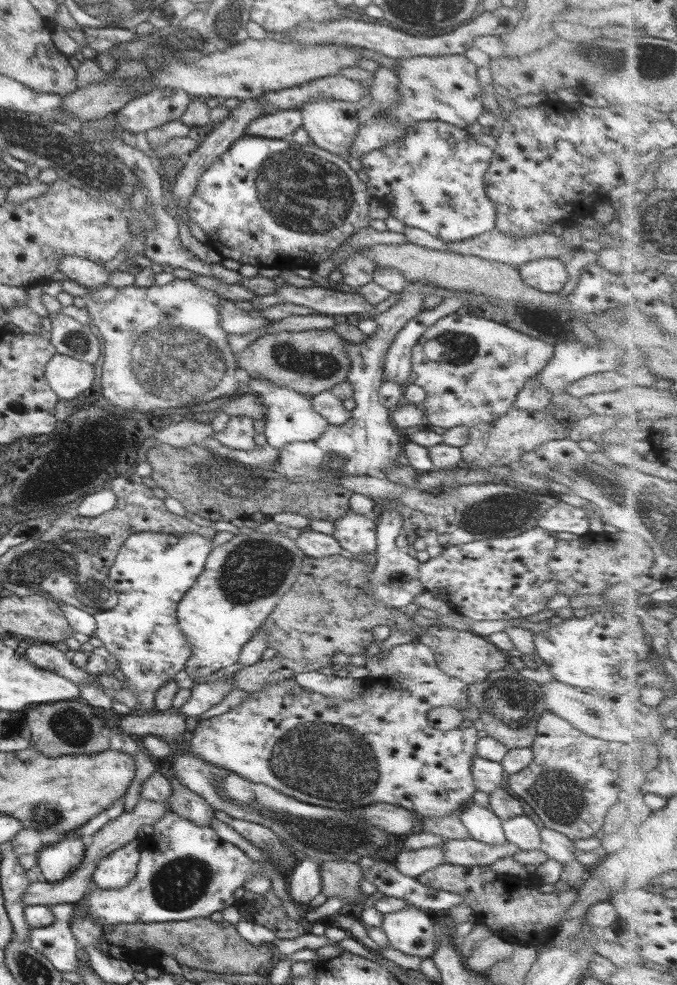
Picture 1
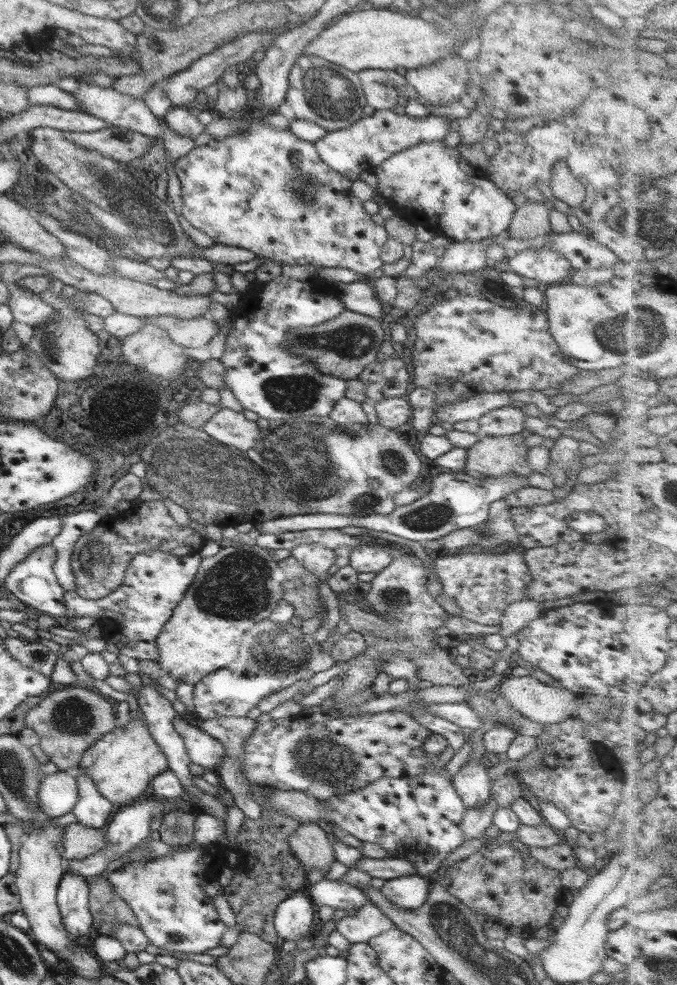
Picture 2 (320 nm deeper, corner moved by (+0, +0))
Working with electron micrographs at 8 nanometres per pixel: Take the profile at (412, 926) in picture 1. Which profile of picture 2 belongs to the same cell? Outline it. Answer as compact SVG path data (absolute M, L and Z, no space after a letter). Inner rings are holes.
M415 874L386 880L380 891L399 908L411 909L421 906L427 898L429 883Z

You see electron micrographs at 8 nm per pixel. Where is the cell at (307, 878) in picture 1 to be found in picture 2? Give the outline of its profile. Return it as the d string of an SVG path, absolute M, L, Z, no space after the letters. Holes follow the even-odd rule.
M304 888L282 900L275 909L273 926L277 936L285 940L298 940L307 936L313 922L313 903Z

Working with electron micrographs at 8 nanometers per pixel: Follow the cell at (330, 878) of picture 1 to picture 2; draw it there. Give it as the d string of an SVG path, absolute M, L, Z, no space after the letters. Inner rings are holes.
M299 824L288 836L290 851L307 870L328 870L334 860L331 842L325 834L316 824Z

